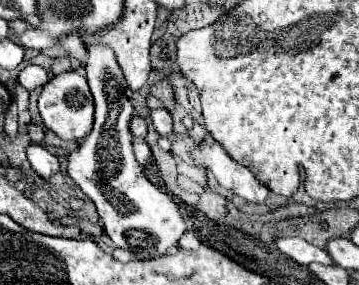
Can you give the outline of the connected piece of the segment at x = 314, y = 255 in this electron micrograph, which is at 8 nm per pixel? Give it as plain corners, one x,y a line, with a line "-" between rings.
281,237
281,239
275,239
275,245
281,253
285,253
287,257
291,257
293,261
297,261
301,265
309,265
313,261
317,261
321,265
333,265
333,259
327,255
325,249
319,249
301,237
295,237
295,239

